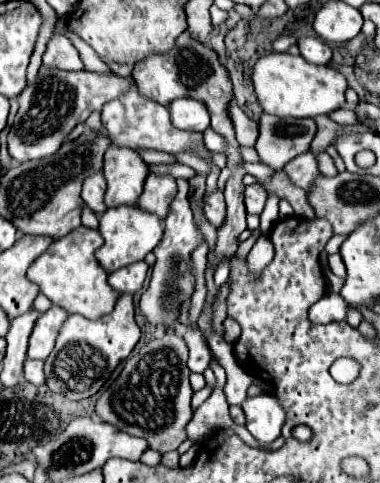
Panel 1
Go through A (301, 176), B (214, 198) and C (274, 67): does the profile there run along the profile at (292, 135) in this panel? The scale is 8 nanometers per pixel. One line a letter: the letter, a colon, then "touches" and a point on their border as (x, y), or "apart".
A: touches (292, 159)
B: apart
C: touches (287, 116)

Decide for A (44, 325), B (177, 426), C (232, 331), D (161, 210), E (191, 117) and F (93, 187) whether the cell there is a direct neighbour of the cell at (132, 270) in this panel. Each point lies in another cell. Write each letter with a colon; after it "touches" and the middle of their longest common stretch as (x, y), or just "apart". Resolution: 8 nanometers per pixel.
A: apart
B: apart
C: apart
D: apart
E: apart
F: apart

